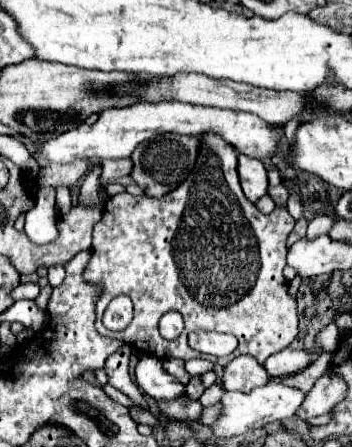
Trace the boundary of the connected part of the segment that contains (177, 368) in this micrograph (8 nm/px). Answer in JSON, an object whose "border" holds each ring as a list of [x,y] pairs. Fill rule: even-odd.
{"border":[[[170,358],[170,360],[164,360],[164,370],[168,372],[168,374],[172,374],[180,384],[188,384],[188,380],[190,380],[190,374],[184,370],[184,362],[182,360],[174,360],[174,358]]]}

